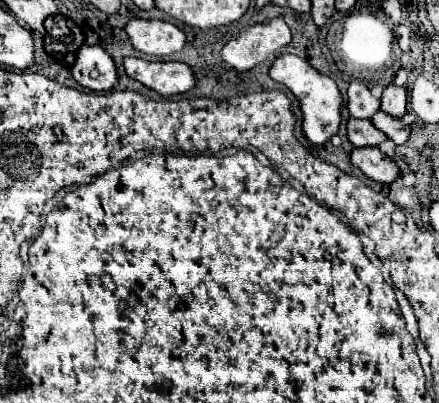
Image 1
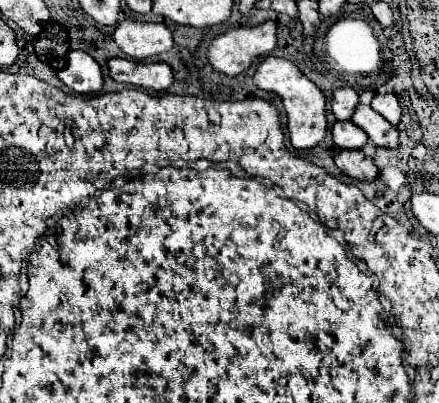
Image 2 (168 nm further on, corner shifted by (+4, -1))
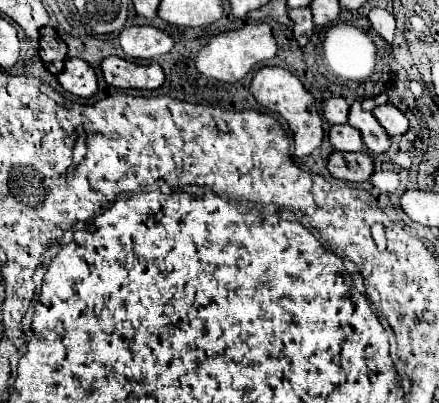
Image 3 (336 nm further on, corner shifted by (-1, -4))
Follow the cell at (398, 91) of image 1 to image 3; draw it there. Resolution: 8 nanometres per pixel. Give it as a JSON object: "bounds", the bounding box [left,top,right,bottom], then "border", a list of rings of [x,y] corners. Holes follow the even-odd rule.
{"bounds":[373,104,407,134],"border":[[[393,104],[377,106],[373,110],[373,116],[387,130],[387,134],[405,134],[407,132],[407,118],[405,118],[405,114],[401,110],[397,110]]]}

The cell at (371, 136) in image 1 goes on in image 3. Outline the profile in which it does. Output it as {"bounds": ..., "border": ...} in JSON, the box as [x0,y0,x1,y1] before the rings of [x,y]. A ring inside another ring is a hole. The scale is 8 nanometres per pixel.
{"bounds":[329,124,363,152],"border":[[[349,124],[331,126],[329,140],[331,140],[333,148],[341,150],[341,152],[361,152],[363,150],[363,140],[359,136],[359,130]]]}

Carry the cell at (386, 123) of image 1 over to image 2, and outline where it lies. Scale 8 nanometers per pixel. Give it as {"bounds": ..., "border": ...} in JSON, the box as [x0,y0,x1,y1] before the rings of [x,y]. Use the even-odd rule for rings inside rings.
{"bounds":[352,105,398,149],"border":[[[358,105],[352,121],[368,133],[372,145],[390,149],[398,147],[398,129],[390,125],[384,117],[380,117],[374,109],[370,109],[370,105]]]}

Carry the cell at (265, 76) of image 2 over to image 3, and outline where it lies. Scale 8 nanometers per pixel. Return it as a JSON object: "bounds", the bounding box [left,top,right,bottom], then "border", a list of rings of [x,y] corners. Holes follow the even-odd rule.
{"bounds":[249,66,323,158],"border":[[[263,66],[261,70],[255,72],[255,76],[249,84],[249,92],[253,94],[253,98],[259,104],[281,114],[287,120],[289,130],[295,134],[293,140],[295,140],[295,156],[297,158],[307,156],[321,146],[323,128],[321,128],[321,118],[319,118],[317,108],[315,108],[315,98],[303,88],[303,84],[299,82],[297,76],[293,76],[291,72],[277,68],[277,66]]]}

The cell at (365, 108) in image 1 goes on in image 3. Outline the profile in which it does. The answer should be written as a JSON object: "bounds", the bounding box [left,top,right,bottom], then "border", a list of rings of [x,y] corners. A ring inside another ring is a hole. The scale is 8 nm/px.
{"bounds":[323,96,349,124],"border":[[[333,96],[323,102],[323,116],[329,124],[345,124],[349,116],[349,104],[341,96]]]}

